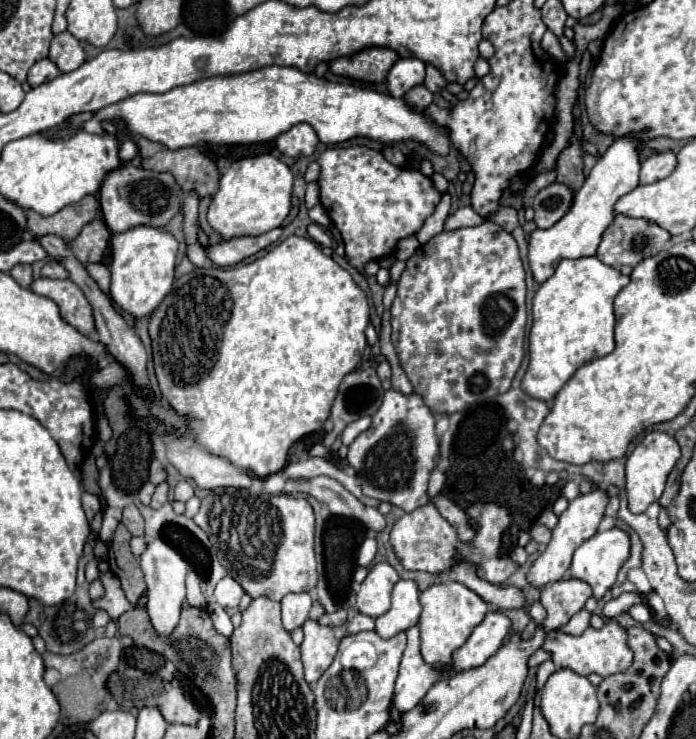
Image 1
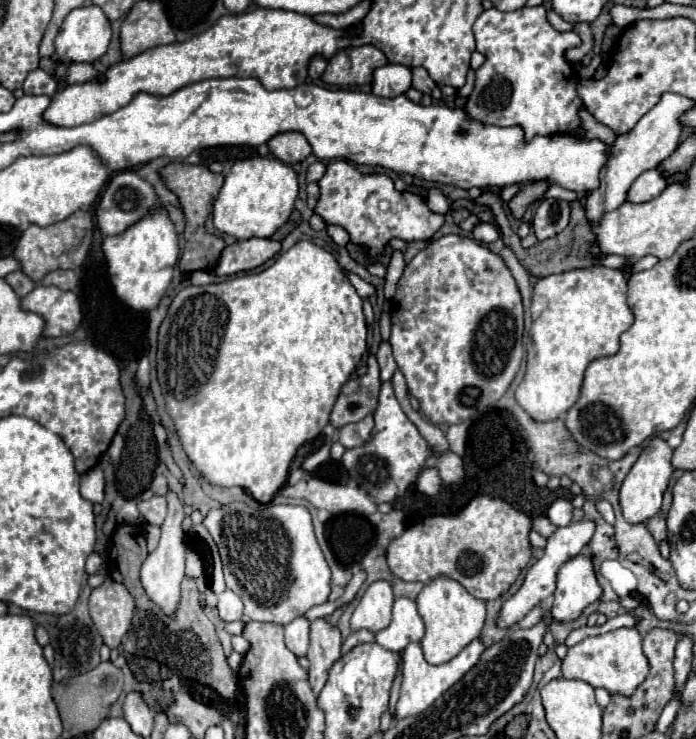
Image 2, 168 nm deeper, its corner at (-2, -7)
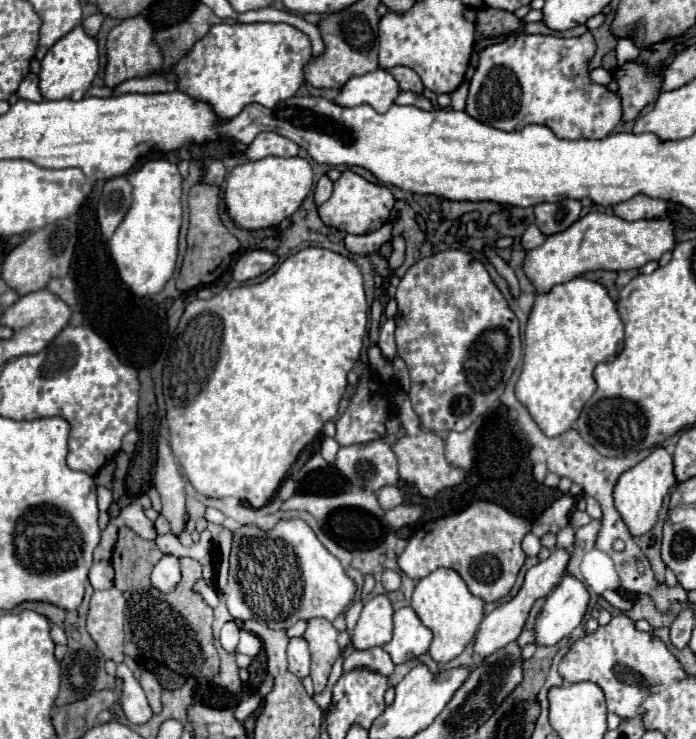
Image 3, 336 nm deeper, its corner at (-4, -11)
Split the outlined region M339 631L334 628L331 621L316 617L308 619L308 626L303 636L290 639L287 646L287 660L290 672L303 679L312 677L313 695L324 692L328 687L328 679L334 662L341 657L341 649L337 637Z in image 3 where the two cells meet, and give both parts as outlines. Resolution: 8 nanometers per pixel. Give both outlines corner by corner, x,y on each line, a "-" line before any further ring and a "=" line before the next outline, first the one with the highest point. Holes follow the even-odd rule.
326,618
308,619
303,638
308,642
311,654
309,676
313,680
313,695
321,694
326,690
332,666
338,657
341,657
341,649
337,641
338,633
339,631
=
303,636
290,639
287,646
287,660
290,672
301,679
309,676
311,654
308,649
308,642

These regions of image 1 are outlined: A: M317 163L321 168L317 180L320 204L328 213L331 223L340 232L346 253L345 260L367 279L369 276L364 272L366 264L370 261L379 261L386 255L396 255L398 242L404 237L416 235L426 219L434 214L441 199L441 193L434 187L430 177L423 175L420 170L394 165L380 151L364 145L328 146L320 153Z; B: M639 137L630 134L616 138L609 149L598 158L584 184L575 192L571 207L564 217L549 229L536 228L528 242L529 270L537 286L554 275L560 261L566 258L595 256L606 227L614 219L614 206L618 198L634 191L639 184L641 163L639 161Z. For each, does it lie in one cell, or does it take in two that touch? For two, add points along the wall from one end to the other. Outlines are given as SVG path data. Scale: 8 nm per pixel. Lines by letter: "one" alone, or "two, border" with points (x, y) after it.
A: one
B: one

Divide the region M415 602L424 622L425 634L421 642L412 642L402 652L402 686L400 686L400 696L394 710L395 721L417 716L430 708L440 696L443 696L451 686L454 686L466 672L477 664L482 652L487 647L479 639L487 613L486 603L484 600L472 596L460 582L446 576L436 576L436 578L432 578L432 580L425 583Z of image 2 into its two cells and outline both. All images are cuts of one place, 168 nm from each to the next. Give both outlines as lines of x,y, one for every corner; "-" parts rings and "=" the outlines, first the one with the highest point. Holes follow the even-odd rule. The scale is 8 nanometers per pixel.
436,576
425,583
415,602
425,626
425,634
419,643
429,664
445,664
470,642
479,639
487,613
486,603
472,596
460,582
446,576
=
480,639
473,640
445,664
432,665
424,659
419,642
412,642
408,645
401,655
403,661
402,686
400,686
400,696
394,710
394,720
398,721
403,718
417,716
430,708
440,696
443,696
451,686
454,686
466,672
477,664
486,647
480,642

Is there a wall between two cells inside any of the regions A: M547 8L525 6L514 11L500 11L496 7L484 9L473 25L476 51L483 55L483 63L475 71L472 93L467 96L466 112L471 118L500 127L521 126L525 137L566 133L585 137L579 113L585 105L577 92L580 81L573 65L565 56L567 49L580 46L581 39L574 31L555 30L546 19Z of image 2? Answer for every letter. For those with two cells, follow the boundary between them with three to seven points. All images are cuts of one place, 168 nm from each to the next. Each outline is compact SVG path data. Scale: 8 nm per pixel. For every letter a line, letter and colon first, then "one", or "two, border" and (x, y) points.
A: one

